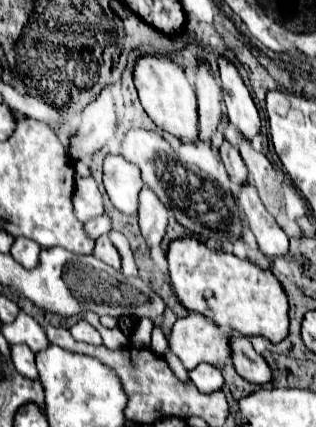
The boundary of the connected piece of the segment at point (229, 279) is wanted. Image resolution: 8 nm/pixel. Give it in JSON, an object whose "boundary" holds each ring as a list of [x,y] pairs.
{"boundary":[[[194,237],[170,241],[166,259],[170,287],[184,309],[202,313],[222,329],[262,335],[272,343],[280,343],[288,335],[288,297],[270,269],[262,269],[234,253],[210,249]]]}

